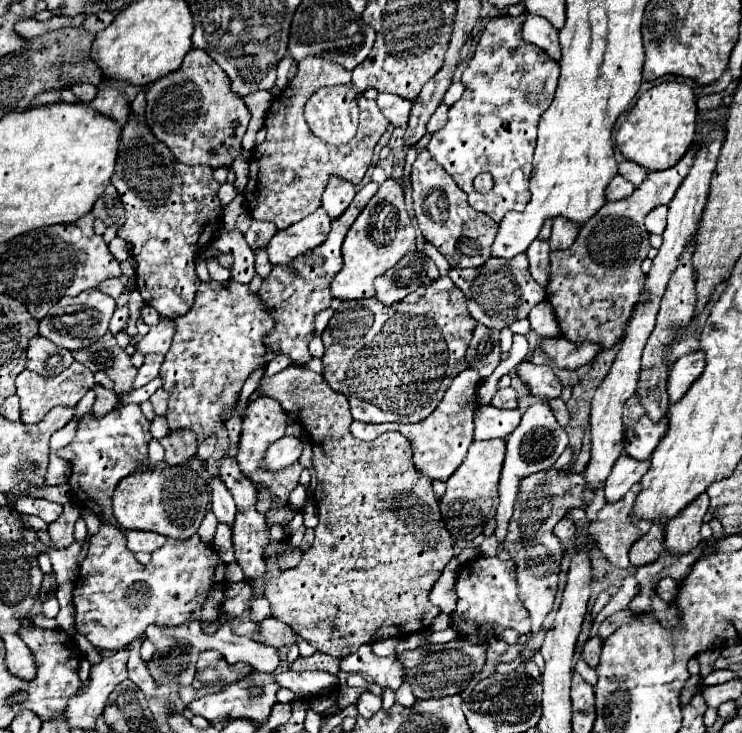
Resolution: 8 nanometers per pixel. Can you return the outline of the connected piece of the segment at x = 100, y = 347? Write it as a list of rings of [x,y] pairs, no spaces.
[[[107,331],[105,337],[97,339],[87,349],[73,351],[75,361],[87,365],[93,373],[105,371],[115,381],[115,393],[119,395],[121,405],[121,391],[131,391],[131,383],[137,375],[137,369],[131,363],[131,357],[117,345],[115,337]]]

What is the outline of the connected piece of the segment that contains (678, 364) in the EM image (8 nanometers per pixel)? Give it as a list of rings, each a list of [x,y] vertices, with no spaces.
[[[703,351],[683,355],[673,363],[671,373],[669,373],[669,387],[667,387],[671,403],[679,401],[687,393],[687,389],[699,379],[703,369],[705,369],[705,353]]]

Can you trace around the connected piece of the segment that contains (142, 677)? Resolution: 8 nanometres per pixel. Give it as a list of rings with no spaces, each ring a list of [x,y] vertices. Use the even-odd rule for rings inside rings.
[[[141,635],[141,637],[137,637],[135,641],[131,641],[129,645],[127,645],[127,649],[129,649],[129,679],[145,693],[145,695],[151,695],[153,691],[155,691],[155,681],[153,681],[153,677],[149,675],[149,669],[147,669],[147,663],[141,659],[141,643],[143,643],[143,639],[145,639],[145,635]]]

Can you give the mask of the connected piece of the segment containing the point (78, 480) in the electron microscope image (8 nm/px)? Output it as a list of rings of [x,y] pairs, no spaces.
[[[139,405],[115,407],[111,413],[107,413],[101,419],[95,419],[93,411],[87,411],[85,415],[79,417],[75,439],[63,449],[55,451],[57,457],[71,463],[71,477],[67,483],[73,501],[83,509],[93,511],[99,517],[99,521],[105,525],[119,527],[111,513],[111,495],[117,483],[133,471],[147,469],[147,445],[151,441],[149,427],[151,423],[145,419]]]

